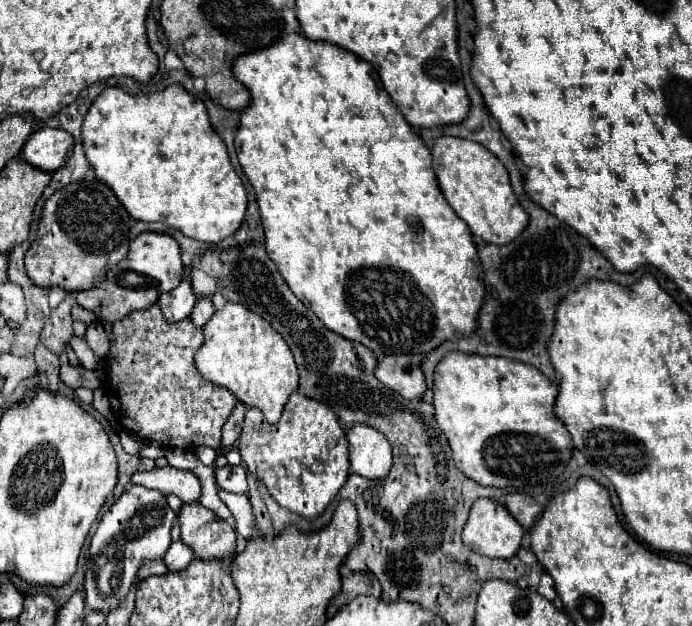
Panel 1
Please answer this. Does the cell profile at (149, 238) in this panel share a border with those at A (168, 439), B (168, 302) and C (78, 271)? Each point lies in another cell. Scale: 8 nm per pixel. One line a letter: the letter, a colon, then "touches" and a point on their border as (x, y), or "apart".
A: touches (133, 311)
B: touches (169, 291)
C: touches (107, 271)

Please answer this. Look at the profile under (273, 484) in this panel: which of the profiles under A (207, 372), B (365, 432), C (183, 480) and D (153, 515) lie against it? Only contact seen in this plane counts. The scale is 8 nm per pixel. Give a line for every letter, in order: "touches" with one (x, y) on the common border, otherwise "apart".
A: touches (265, 416)
B: touches (348, 450)
C: apart
D: apart

